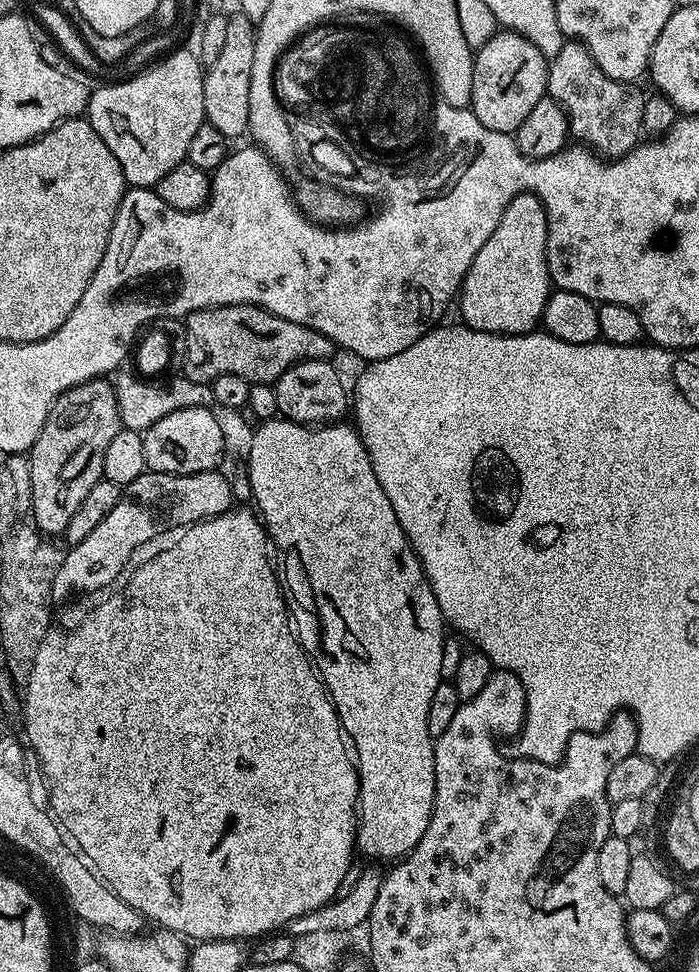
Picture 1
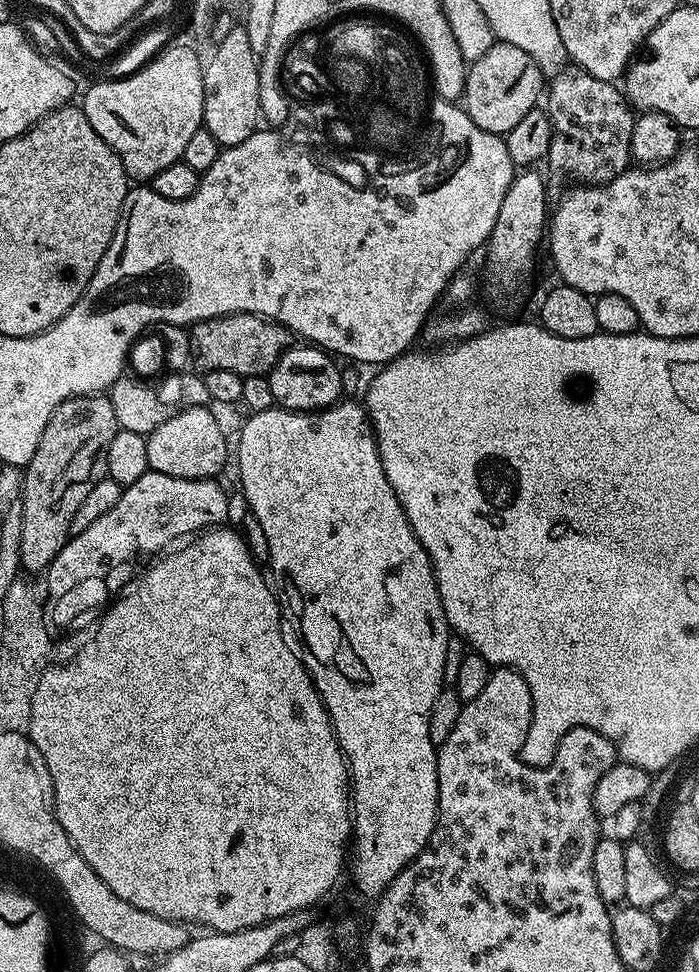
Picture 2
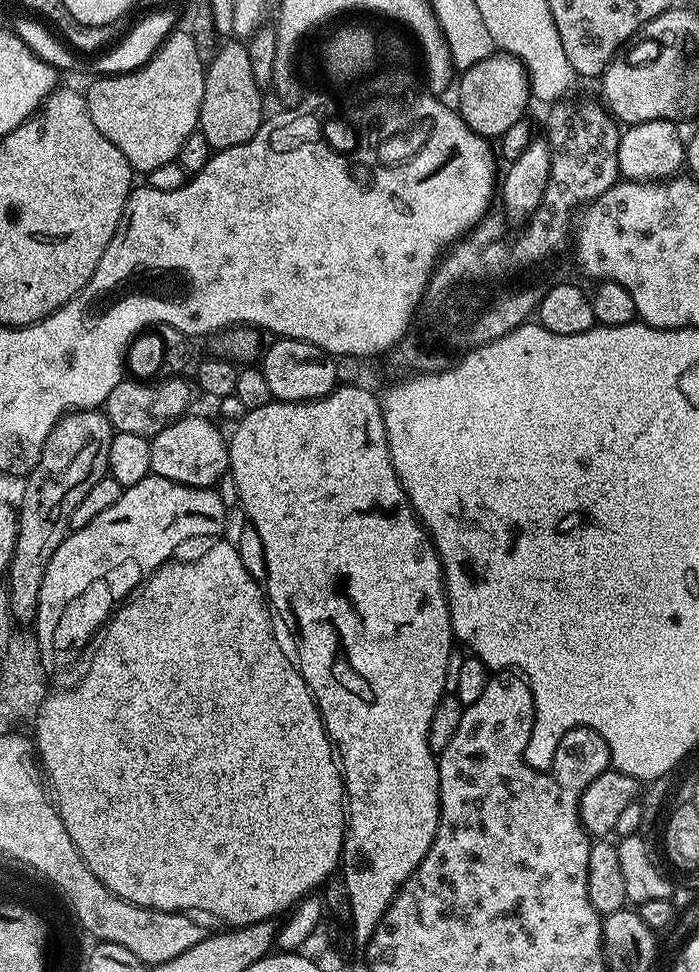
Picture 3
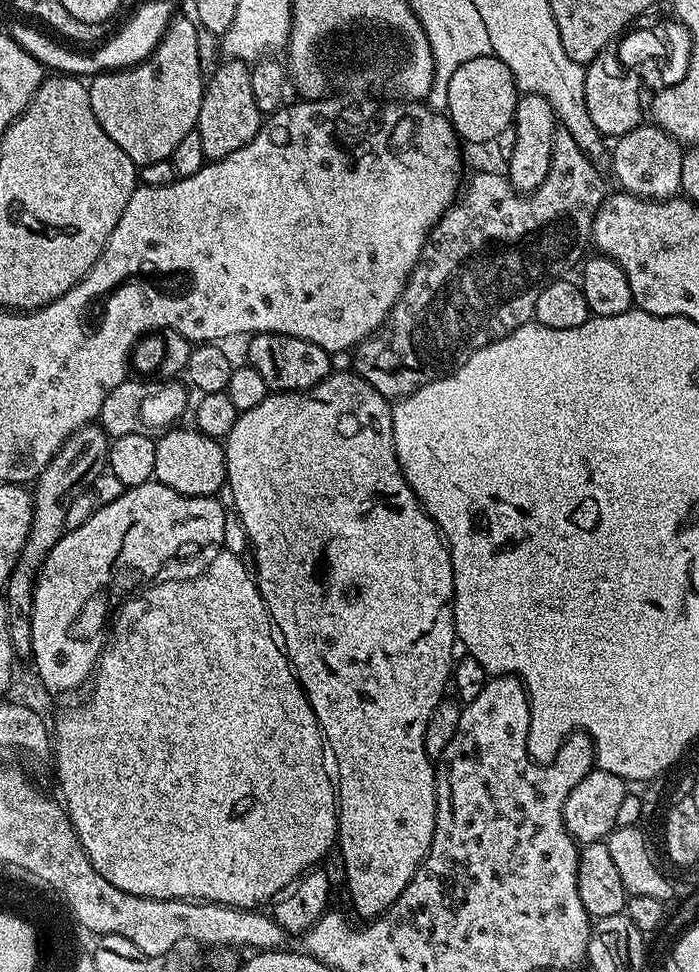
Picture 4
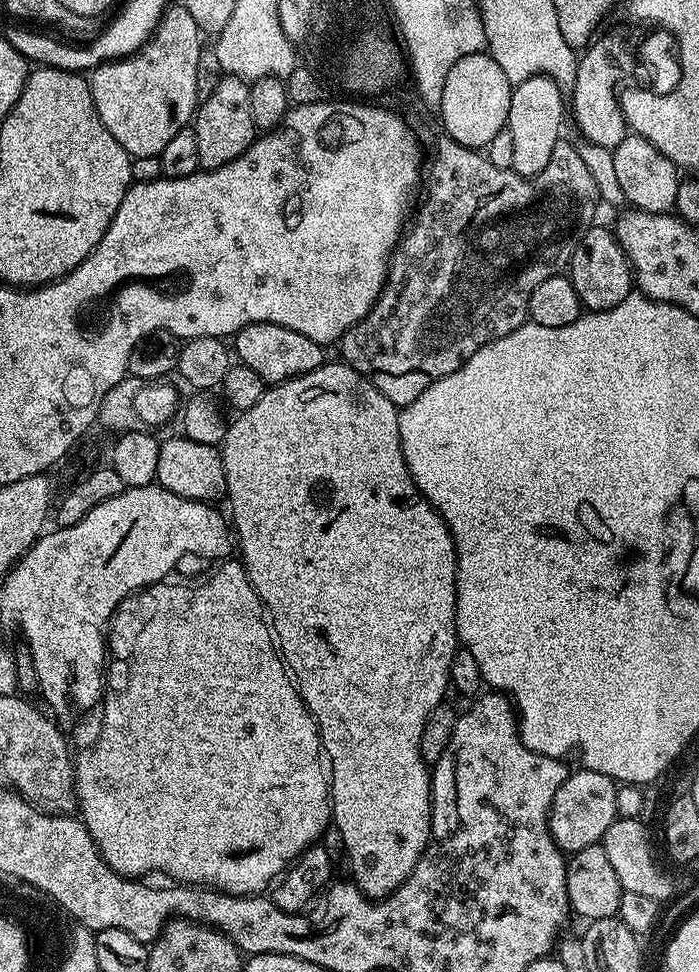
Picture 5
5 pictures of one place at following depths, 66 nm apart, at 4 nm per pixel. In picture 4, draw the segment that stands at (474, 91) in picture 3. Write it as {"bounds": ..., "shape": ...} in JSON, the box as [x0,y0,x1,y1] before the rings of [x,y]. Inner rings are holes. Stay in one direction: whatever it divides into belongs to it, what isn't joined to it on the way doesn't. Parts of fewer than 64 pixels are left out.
{"bounds":[446,56,518,145],"shape":[[[497,56],[474,57],[462,62],[454,74],[450,75],[447,90],[446,115],[461,141],[491,145],[502,130],[514,124],[518,85],[506,62]]]}

